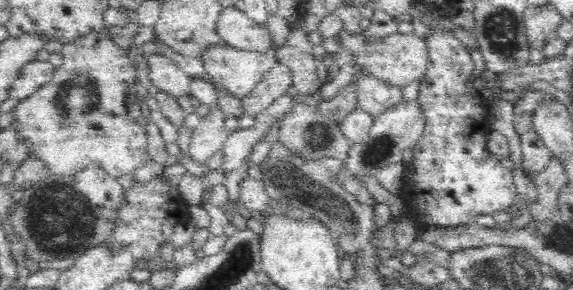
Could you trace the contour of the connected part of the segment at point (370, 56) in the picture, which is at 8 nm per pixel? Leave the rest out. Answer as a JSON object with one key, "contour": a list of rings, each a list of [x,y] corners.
{"contour":[[[344,29],[339,32],[341,46],[353,53],[350,66],[363,67],[359,76],[377,76],[390,86],[405,87],[414,80],[421,80],[429,64],[429,48],[424,38],[416,33],[396,33],[386,38],[368,43],[364,35],[354,35]]]}

